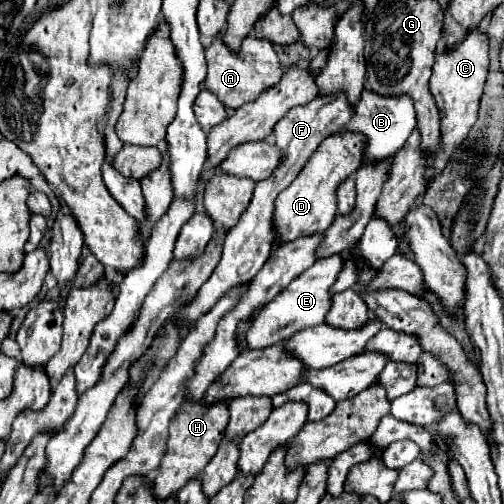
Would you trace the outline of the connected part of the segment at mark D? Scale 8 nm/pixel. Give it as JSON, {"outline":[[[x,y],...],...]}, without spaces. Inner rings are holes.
{"outline":[[[352,132],[328,136],[328,140],[324,140],[316,148],[308,164],[296,176],[296,180],[276,198],[274,228],[276,228],[276,238],[280,242],[320,234],[332,224],[336,216],[336,188],[342,180],[346,180],[360,168],[362,150],[364,150],[364,136]]]}

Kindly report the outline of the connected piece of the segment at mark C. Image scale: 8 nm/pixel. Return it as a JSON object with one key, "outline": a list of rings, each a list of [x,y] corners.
{"outline":[[[472,30],[464,42],[456,44],[454,50],[450,52],[440,50],[436,54],[434,72],[430,78],[430,92],[440,112],[442,152],[450,156],[450,160],[452,160],[454,150],[464,142],[472,124],[478,118],[478,102],[482,96],[486,74],[488,74],[488,38],[480,34],[478,30]]]}

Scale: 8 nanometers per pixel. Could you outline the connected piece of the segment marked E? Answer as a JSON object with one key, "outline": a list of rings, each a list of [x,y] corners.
{"outline":[[[330,256],[316,260],[316,264],[308,270],[304,270],[288,288],[284,288],[272,302],[268,302],[252,320],[252,326],[246,332],[246,348],[248,350],[262,350],[272,344],[278,344],[280,340],[286,340],[288,336],[296,334],[302,328],[324,324],[324,316],[330,310],[332,298],[330,298],[330,286],[338,278],[342,270],[342,256]]]}

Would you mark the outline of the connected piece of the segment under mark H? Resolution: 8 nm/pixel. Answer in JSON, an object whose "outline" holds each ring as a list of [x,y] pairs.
{"outline":[[[204,400],[198,402],[184,402],[180,406],[180,412],[172,418],[170,434],[168,434],[168,452],[164,454],[164,460],[160,462],[158,476],[152,482],[152,494],[158,500],[166,500],[170,496],[176,496],[188,480],[198,478],[208,464],[208,460],[216,454],[222,438],[224,438],[224,426],[228,424],[228,406],[226,402],[218,402],[212,406],[206,406]]]}

